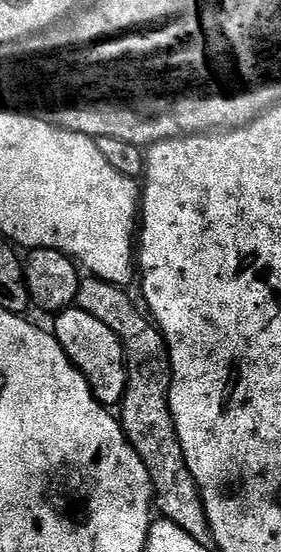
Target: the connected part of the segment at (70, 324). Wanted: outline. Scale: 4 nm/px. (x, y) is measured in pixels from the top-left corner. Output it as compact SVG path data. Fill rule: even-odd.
M77 306L63 308L53 320L54 337L70 361L78 367L80 374L84 374L95 398L107 406L121 405L126 393L126 352L120 338L116 338L116 334L108 330L100 318L92 318L92 314Z

